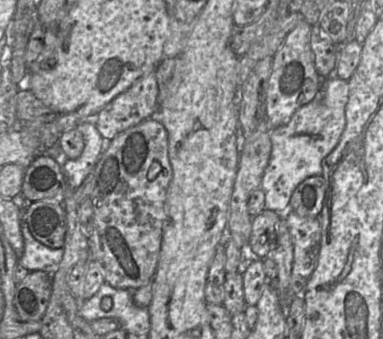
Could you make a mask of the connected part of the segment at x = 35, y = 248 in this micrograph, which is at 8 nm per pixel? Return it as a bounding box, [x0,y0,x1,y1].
[18,218,64,275]

